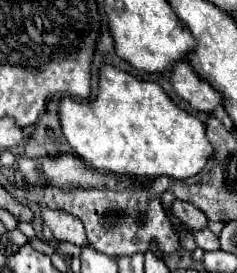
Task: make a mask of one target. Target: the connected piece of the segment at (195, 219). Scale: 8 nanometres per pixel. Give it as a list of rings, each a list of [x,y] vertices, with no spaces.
[[[178,199],[172,203],[172,215],[180,219],[188,229],[204,229],[208,221],[200,209],[196,209],[194,205],[186,201],[178,201]]]

